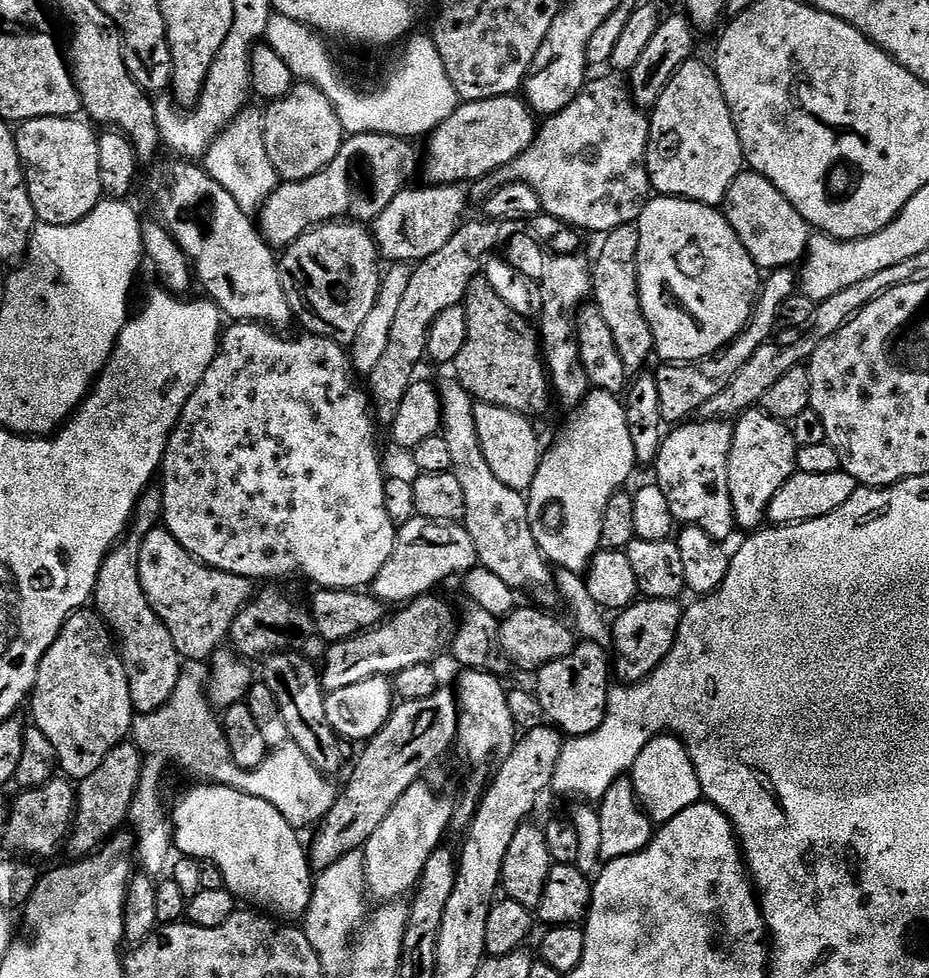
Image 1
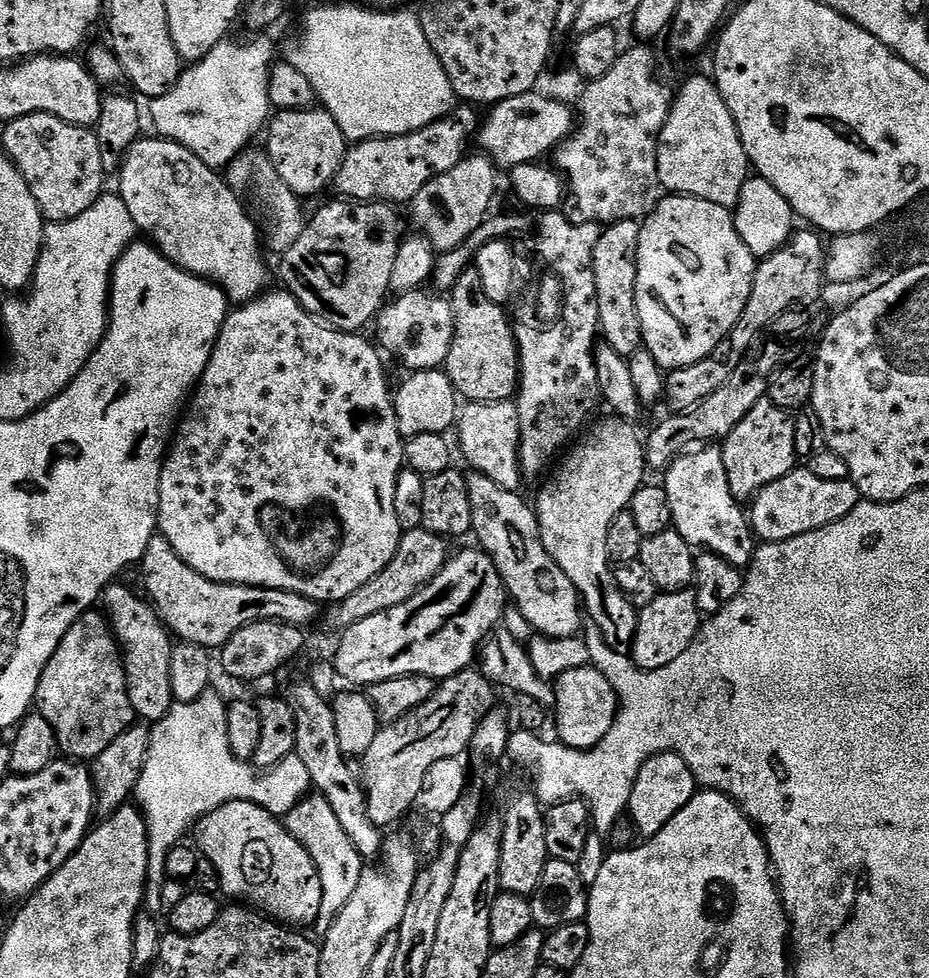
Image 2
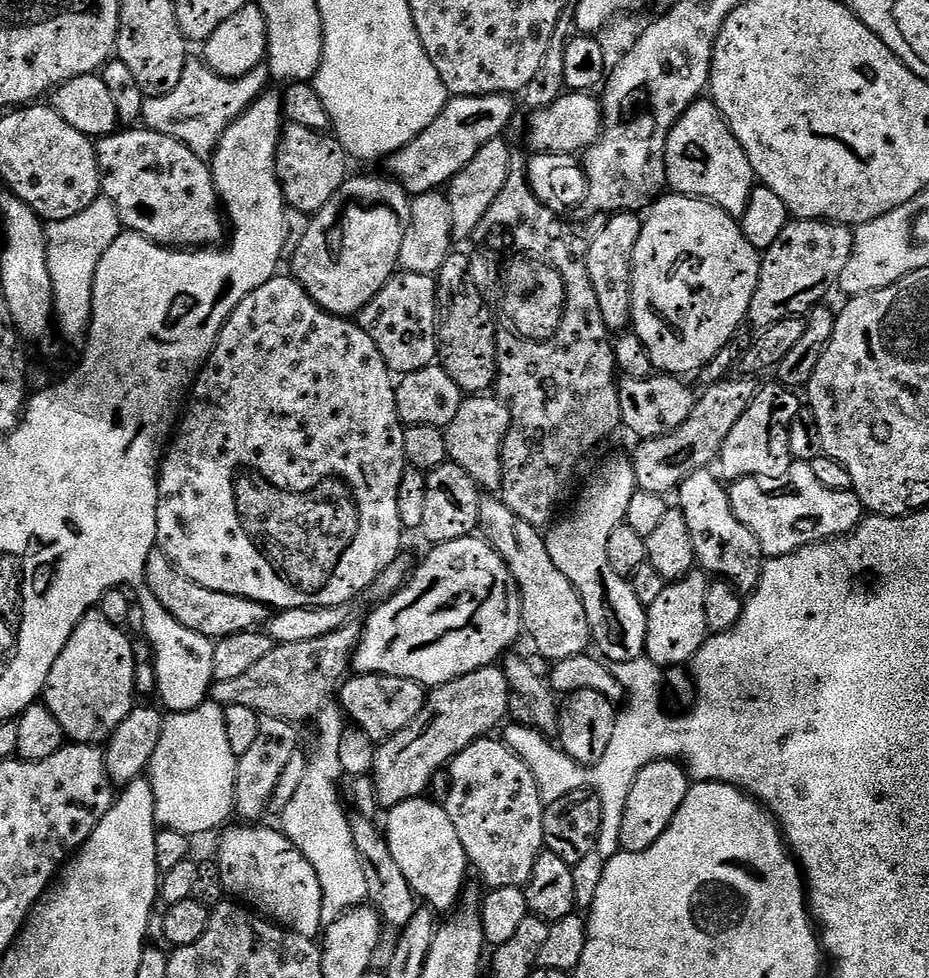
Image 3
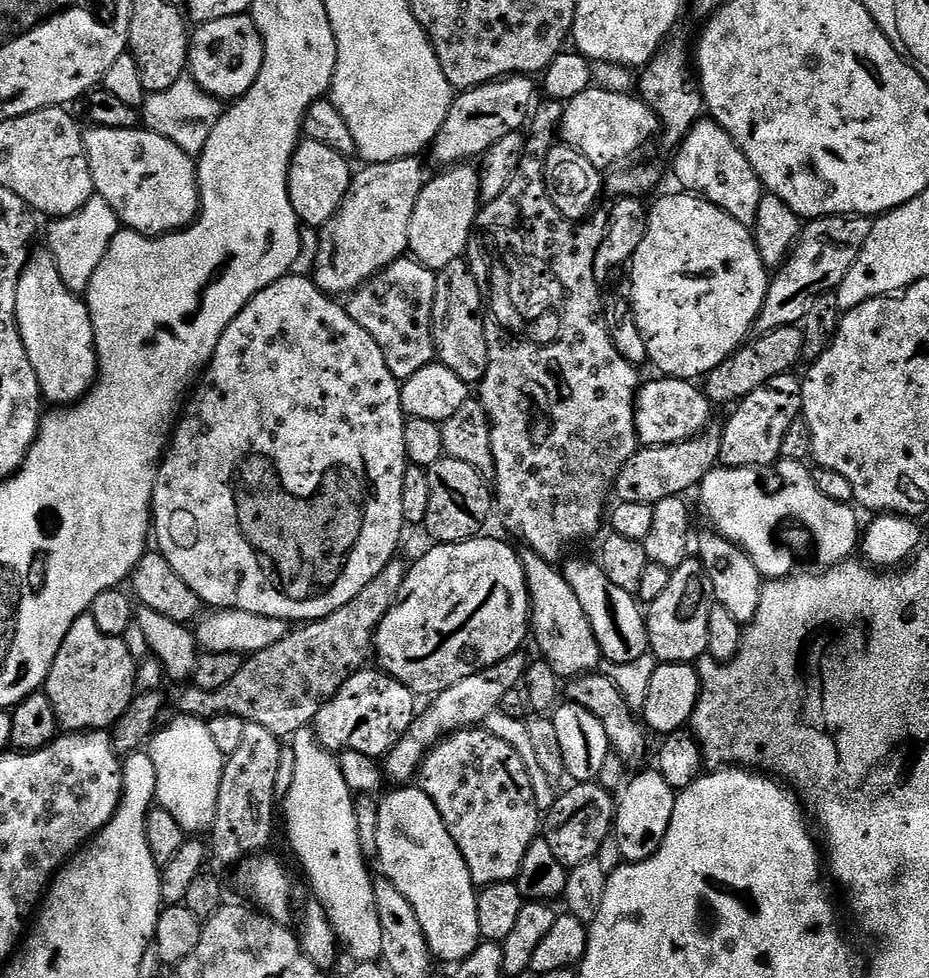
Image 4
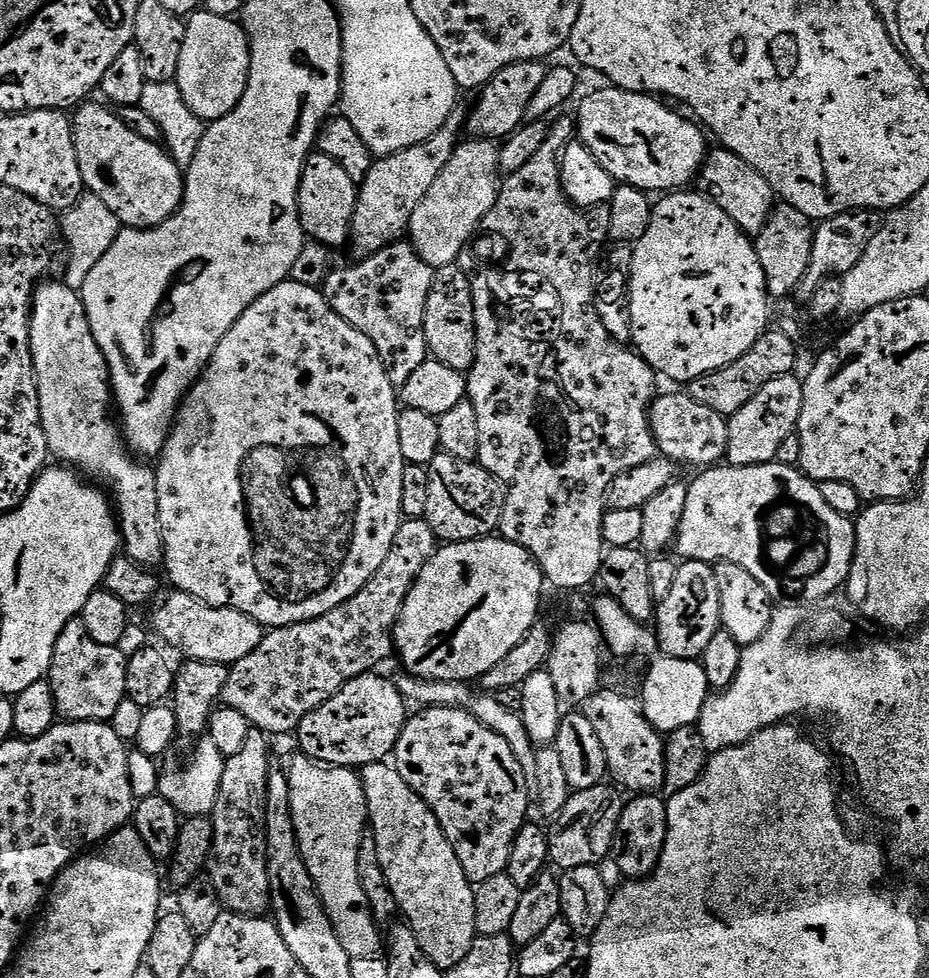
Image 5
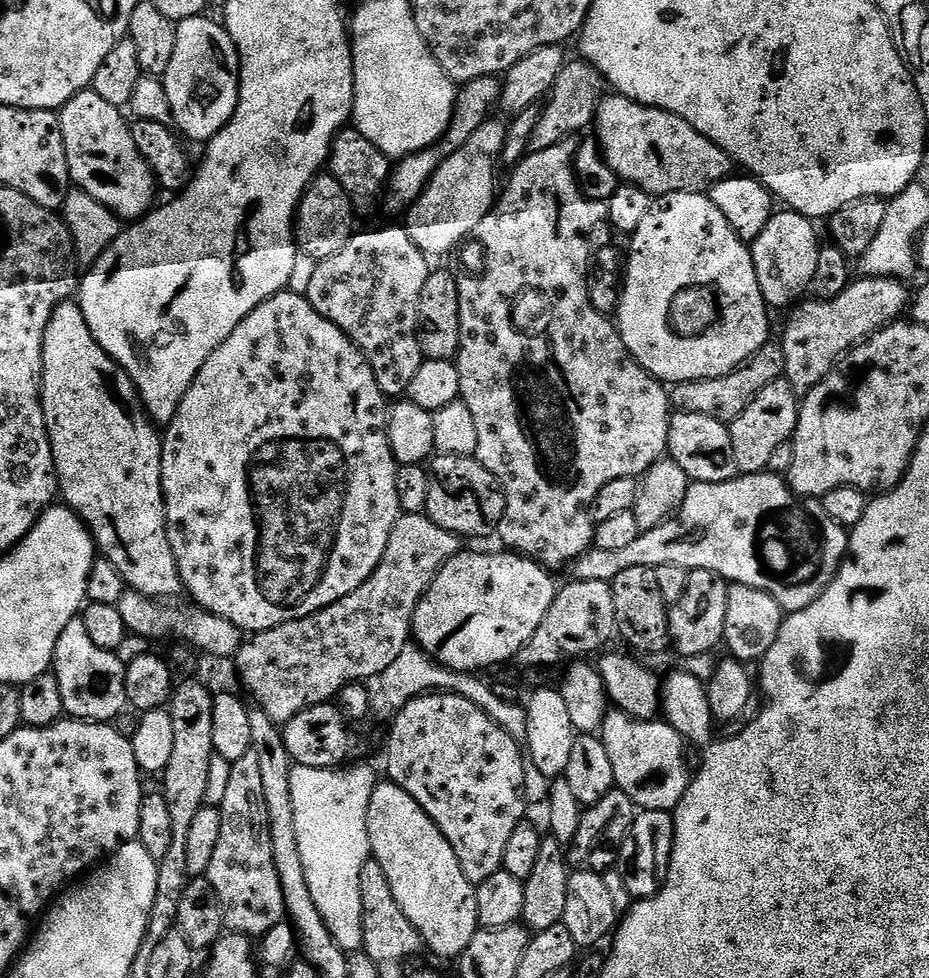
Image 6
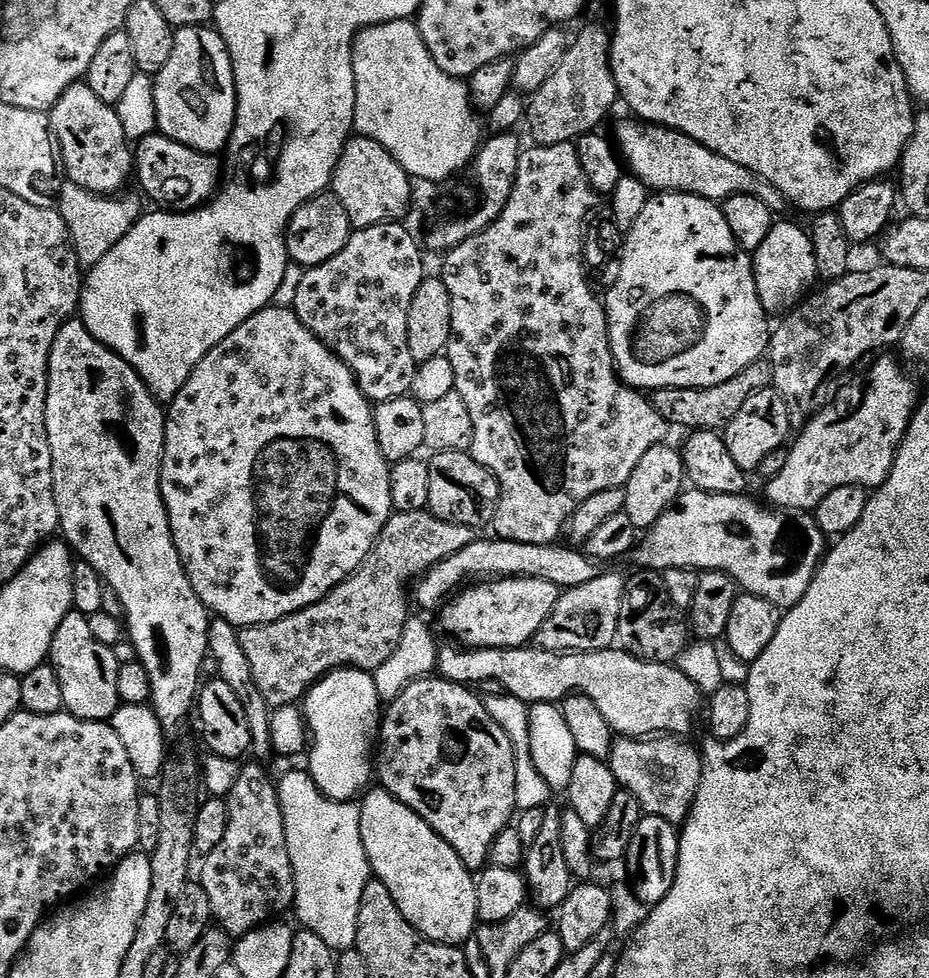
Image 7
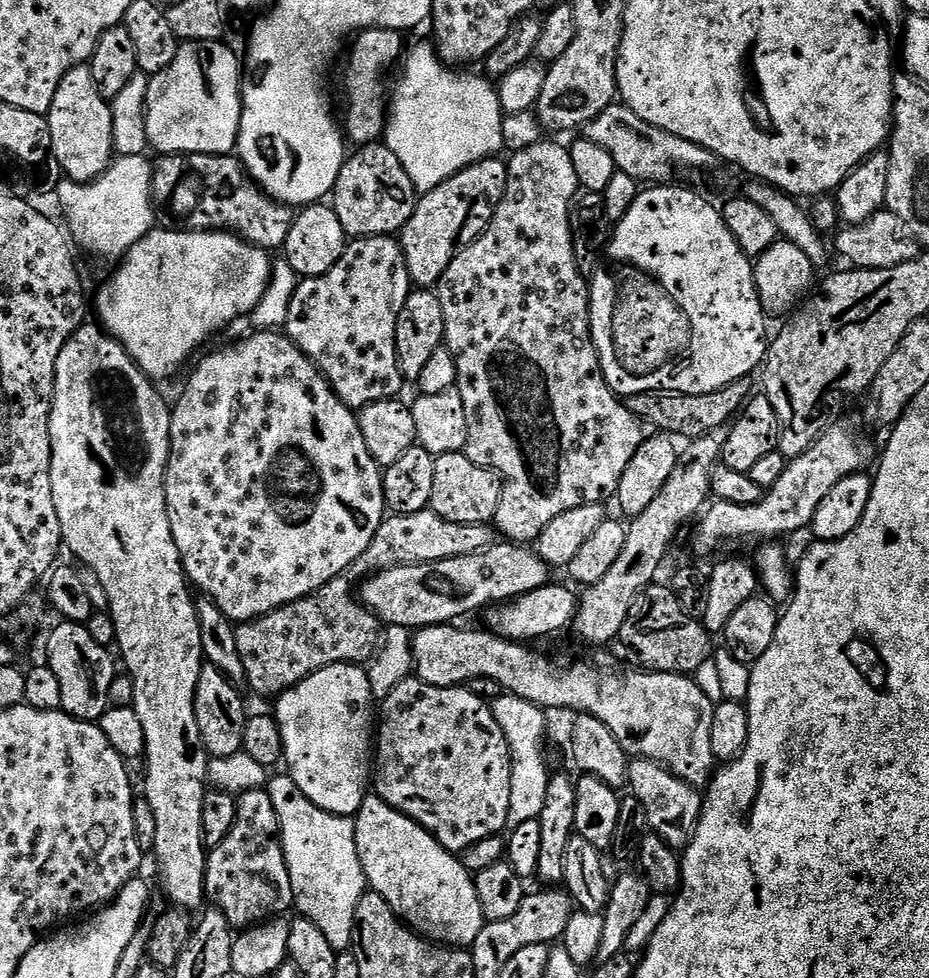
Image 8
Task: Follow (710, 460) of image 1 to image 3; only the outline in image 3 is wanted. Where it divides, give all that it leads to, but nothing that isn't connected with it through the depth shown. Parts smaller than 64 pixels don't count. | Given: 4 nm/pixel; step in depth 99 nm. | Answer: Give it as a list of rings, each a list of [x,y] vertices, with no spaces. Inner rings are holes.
[[[712,470],[690,474],[681,482],[679,496],[678,506],[682,514],[686,514],[686,526],[690,526],[690,542],[694,542],[697,565],[705,573],[731,584],[741,593],[751,593],[764,569],[766,557],[758,538],[754,538],[751,530],[738,522],[728,497],[728,488],[721,477]]]

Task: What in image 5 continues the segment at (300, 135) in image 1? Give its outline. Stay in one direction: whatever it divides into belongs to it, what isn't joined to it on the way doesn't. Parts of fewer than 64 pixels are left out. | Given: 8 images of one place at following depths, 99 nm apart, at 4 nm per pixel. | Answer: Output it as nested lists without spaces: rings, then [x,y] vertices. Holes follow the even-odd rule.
[[[313,151],[304,163],[300,189],[296,204],[300,207],[300,225],[309,241],[316,241],[329,250],[335,250],[339,244],[347,245],[352,234],[352,219],[356,209],[358,181],[350,178],[334,158]]]

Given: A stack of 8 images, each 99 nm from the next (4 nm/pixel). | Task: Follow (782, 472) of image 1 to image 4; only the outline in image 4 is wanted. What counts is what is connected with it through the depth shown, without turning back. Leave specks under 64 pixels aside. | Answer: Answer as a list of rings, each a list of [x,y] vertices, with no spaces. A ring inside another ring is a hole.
[[[795,375],[770,378],[758,390],[743,397],[731,409],[732,417],[722,424],[720,464],[725,468],[766,468],[781,459],[782,438],[802,416],[802,383]]]

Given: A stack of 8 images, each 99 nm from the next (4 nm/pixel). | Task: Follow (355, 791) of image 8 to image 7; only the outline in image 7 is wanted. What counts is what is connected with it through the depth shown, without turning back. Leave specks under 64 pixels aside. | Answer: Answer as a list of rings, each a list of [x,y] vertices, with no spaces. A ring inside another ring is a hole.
[[[357,668],[330,672],[308,689],[302,711],[310,733],[310,747],[306,752],[308,775],[326,798],[355,801],[374,780],[374,753],[382,719],[375,675]]]

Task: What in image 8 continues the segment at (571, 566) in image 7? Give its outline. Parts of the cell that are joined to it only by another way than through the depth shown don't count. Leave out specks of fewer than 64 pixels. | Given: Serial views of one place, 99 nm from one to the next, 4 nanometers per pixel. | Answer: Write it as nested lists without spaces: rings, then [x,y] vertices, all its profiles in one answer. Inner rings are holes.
[[[493,542],[488,548],[474,554],[448,556],[445,560],[435,560],[425,564],[400,564],[396,568],[385,568],[369,575],[364,585],[359,585],[358,599],[385,625],[402,626],[409,630],[429,628],[439,624],[451,624],[459,621],[459,616],[468,616],[479,608],[499,606],[519,596],[530,594],[550,583],[550,569],[541,556],[528,546],[515,542]]]

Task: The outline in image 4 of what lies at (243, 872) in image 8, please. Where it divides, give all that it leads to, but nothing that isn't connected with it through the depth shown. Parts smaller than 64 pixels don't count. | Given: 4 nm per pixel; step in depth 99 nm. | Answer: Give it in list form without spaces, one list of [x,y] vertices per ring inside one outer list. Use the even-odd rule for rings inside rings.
[[[246,723],[246,730],[242,734],[242,743],[238,750],[230,754],[224,761],[222,782],[218,786],[218,814],[214,818],[210,829],[210,856],[220,864],[239,865],[241,860],[263,853],[264,848],[272,840],[272,827],[278,824],[278,792],[276,796],[276,783],[282,780],[282,765],[285,749],[280,748],[281,737],[275,736],[266,726]]]

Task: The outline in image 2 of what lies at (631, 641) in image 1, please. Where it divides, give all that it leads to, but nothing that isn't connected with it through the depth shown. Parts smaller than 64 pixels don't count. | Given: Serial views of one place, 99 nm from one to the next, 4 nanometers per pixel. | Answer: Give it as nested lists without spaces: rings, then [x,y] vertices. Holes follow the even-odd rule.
[[[661,591],[649,604],[639,609],[636,617],[636,636],[632,640],[630,655],[637,666],[645,668],[647,672],[670,666],[686,654],[700,630],[701,623],[702,613],[696,605],[695,591]]]

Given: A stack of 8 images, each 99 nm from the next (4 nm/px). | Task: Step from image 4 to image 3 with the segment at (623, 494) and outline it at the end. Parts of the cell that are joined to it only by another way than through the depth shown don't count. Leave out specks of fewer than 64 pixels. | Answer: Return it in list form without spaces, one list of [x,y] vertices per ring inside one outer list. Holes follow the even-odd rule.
[[[725,378],[719,384],[709,384],[699,393],[694,410],[678,430],[665,436],[641,440],[635,446],[636,453],[630,459],[634,466],[636,487],[641,492],[667,497],[668,492],[675,493],[682,481],[690,474],[707,469],[708,464],[717,459],[722,450],[722,442],[734,430],[738,418],[746,414],[750,402],[754,402],[758,391],[757,381],[752,378],[732,380]]]

